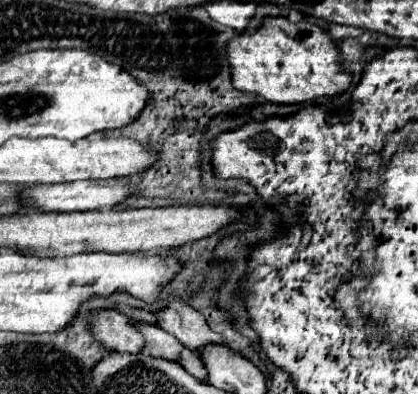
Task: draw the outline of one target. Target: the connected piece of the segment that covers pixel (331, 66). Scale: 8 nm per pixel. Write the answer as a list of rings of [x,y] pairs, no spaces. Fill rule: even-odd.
[[[263,17],[263,23],[253,31],[243,31],[225,43],[225,51],[231,65],[231,81],[233,87],[247,93],[263,95],[267,101],[273,103],[305,103],[323,95],[335,95],[349,87],[351,77],[341,69],[337,47],[333,45],[331,37],[315,23],[301,19],[297,23],[289,21],[287,17]]]

